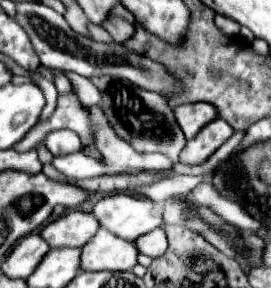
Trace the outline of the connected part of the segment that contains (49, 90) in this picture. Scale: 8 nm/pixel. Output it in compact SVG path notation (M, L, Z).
M33 70L33 72L31 72L31 80L43 90L43 94L45 94L45 98L47 98L47 104L45 104L45 108L43 108L43 114L41 114L41 120L43 120L43 118L47 118L47 114L51 114L51 112L55 110L57 88L55 88L53 82L49 82L47 78L43 78L39 70Z

